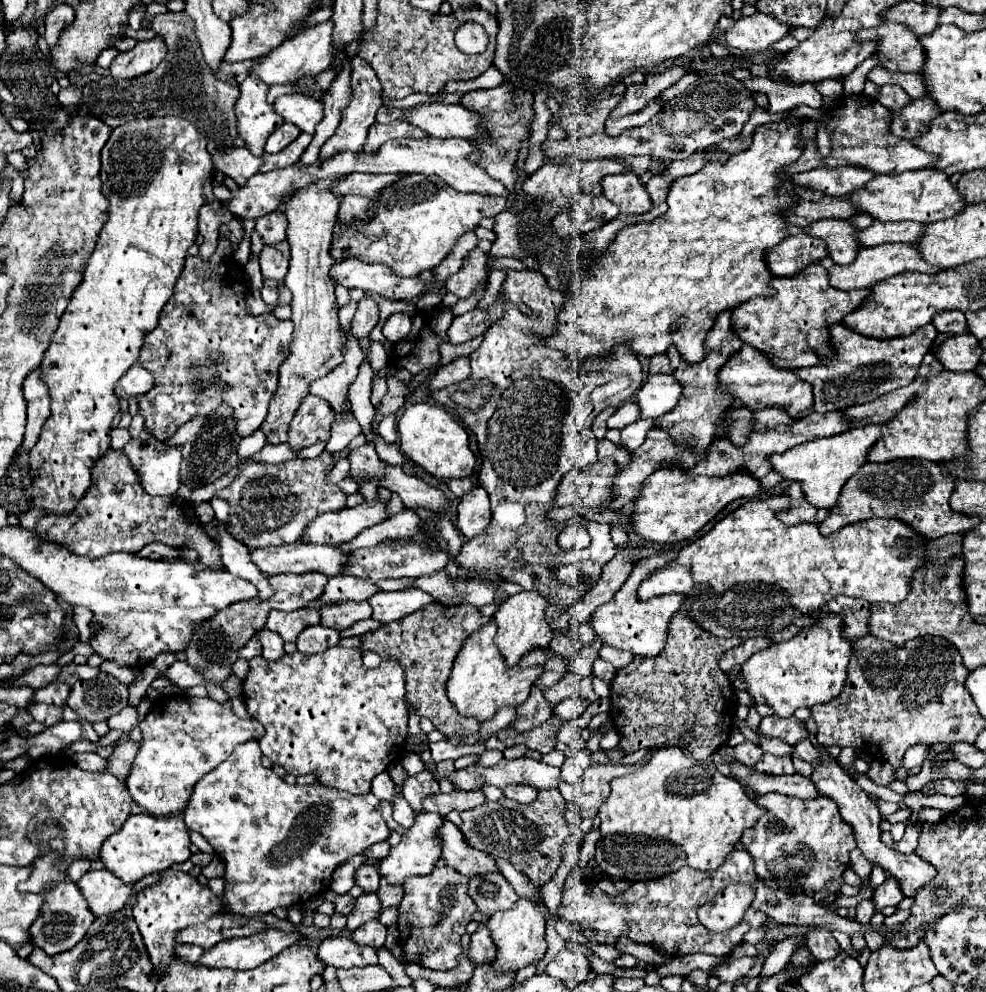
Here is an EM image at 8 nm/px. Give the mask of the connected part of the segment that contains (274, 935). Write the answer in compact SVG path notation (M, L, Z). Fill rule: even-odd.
M269 928L247 938L223 940L217 946L209 948L197 964L205 964L211 968L249 970L261 966L265 960L273 958L287 946L301 942L301 938L303 936L299 932L281 932L277 928Z

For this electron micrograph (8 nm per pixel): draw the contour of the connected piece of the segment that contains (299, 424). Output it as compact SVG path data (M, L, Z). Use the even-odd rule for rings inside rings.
M311 394L305 396L293 416L293 422L289 424L289 446L299 450L315 442L329 440L333 420L335 412L327 400Z

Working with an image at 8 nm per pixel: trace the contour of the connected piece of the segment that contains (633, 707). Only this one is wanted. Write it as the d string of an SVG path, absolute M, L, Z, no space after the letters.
M687 598L683 610L673 616L661 654L655 658L637 656L613 678L609 716L619 734L619 748L625 754L681 744L697 760L707 760L731 734L739 704L729 676L719 670L717 662L727 650L739 646L743 638L711 636L689 616L691 604L693 600Z

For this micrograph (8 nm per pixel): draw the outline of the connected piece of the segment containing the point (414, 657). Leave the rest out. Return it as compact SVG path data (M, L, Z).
M431 604L421 612L413 612L413 616L405 616L401 620L383 624L375 632L363 634L363 650L373 650L379 656L393 656L403 664L407 680L407 700L419 716L429 718L435 724L435 728L441 730L445 736L469 736L479 732L481 722L477 718L469 718L457 712L457 708L447 698L447 680L451 676L453 660L461 650L463 642L471 632L481 628L481 624L485 622L489 622L489 618L481 616L473 606Z

